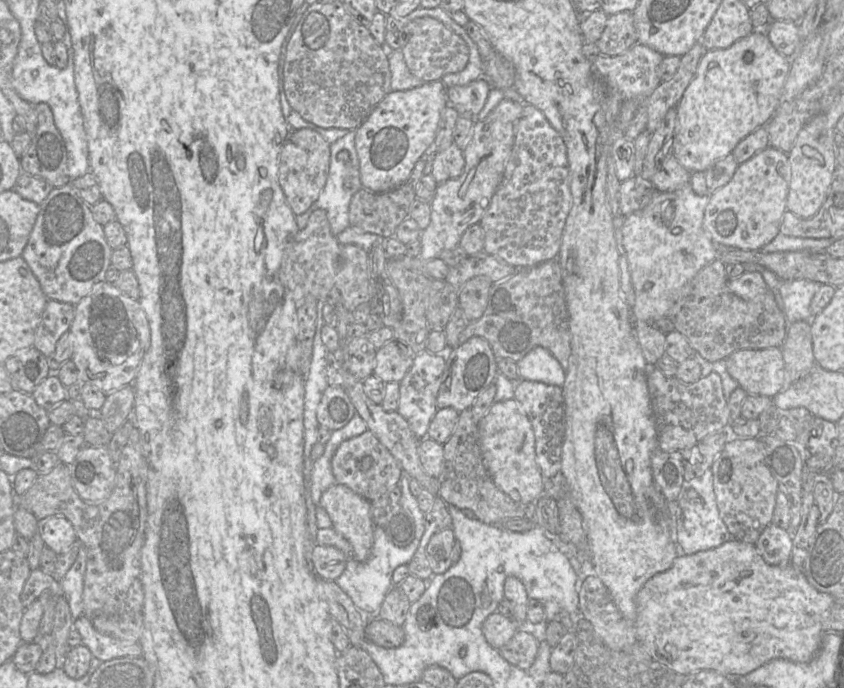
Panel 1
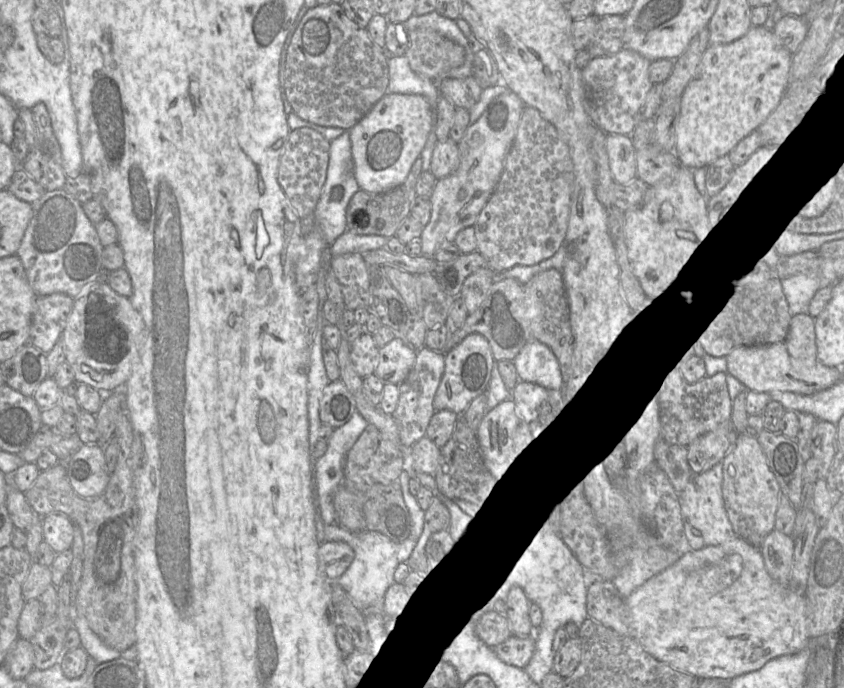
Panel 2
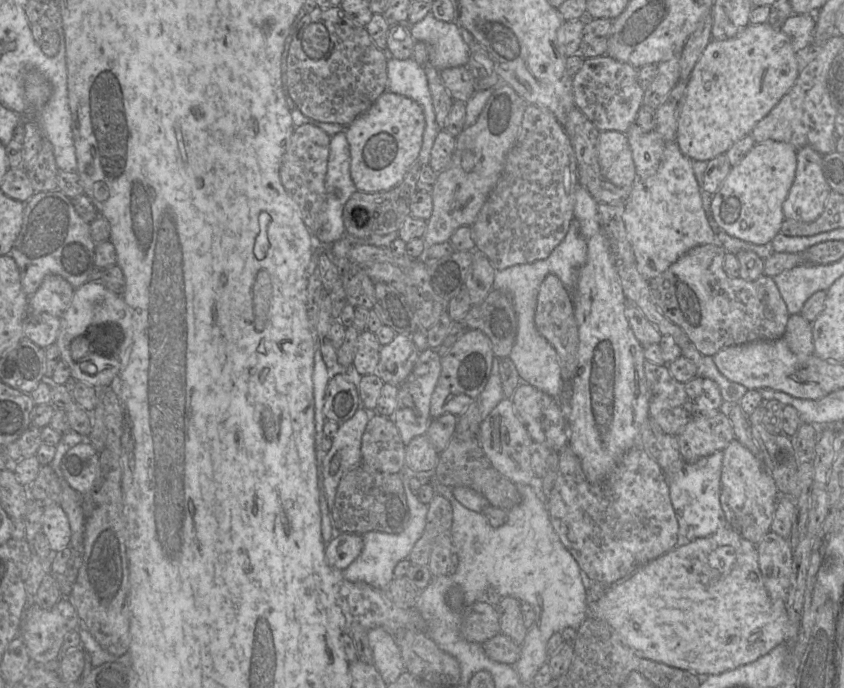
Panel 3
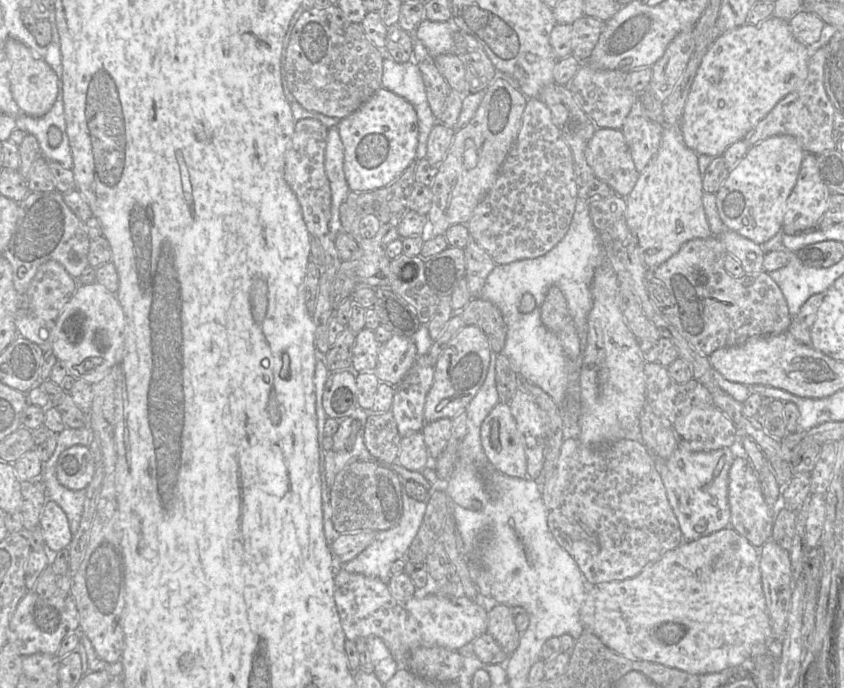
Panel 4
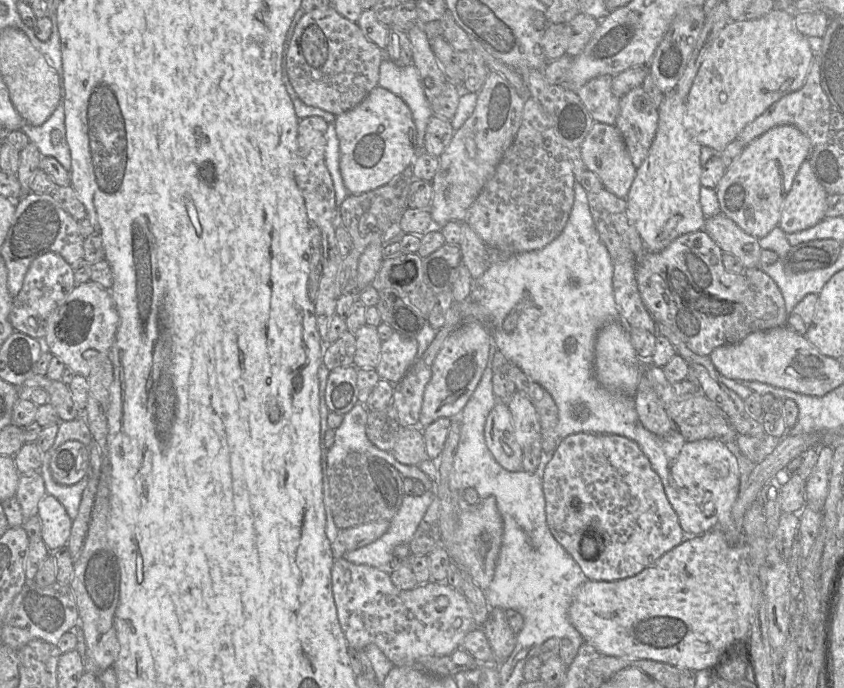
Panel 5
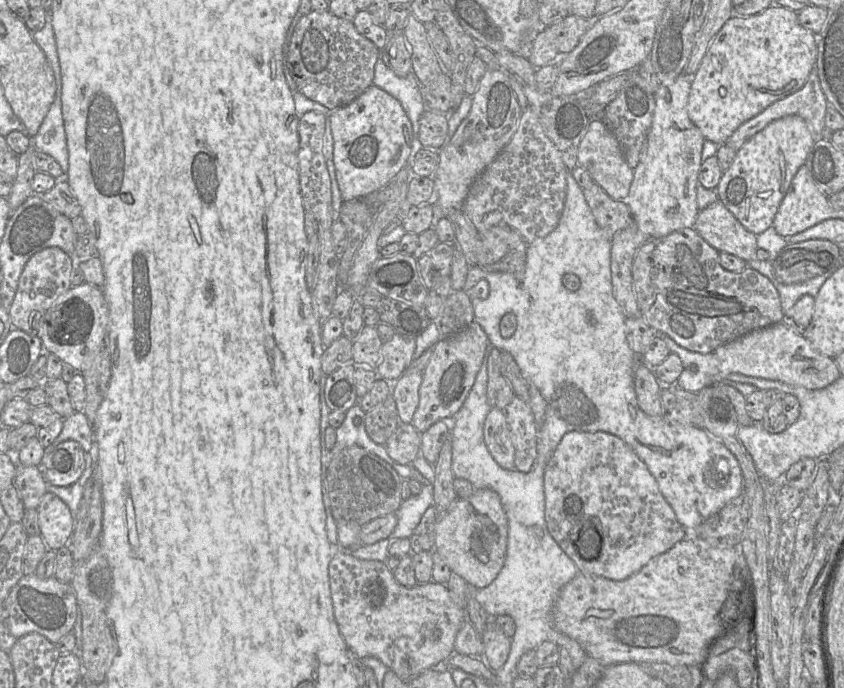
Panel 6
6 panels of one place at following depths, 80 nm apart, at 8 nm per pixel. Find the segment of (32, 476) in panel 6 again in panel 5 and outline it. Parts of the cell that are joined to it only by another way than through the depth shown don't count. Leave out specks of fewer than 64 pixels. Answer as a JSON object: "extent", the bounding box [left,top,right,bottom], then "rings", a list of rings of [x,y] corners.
{"extent":[15,472,45,520],"rings":[[[40,472],[20,475],[15,496],[25,520],[38,514],[39,502],[45,495],[45,484]]]}

